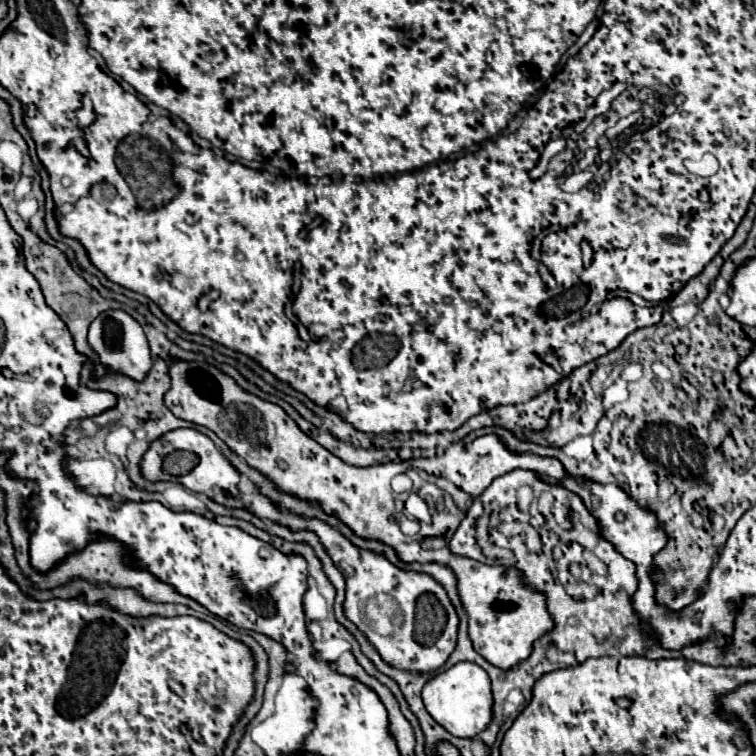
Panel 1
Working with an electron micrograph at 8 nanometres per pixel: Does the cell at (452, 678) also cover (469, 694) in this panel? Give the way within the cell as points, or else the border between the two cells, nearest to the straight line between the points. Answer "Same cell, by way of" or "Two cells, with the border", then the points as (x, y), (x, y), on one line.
Same cell, by way of (469, 692)

